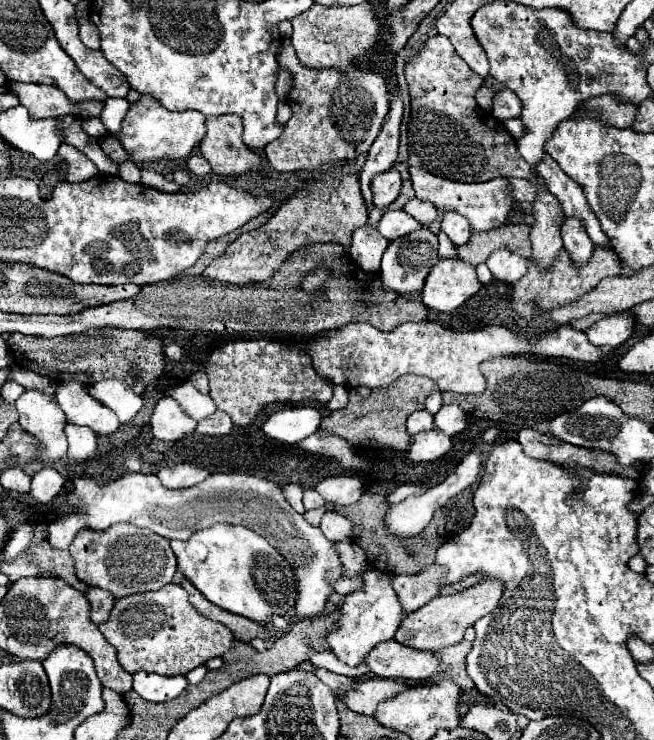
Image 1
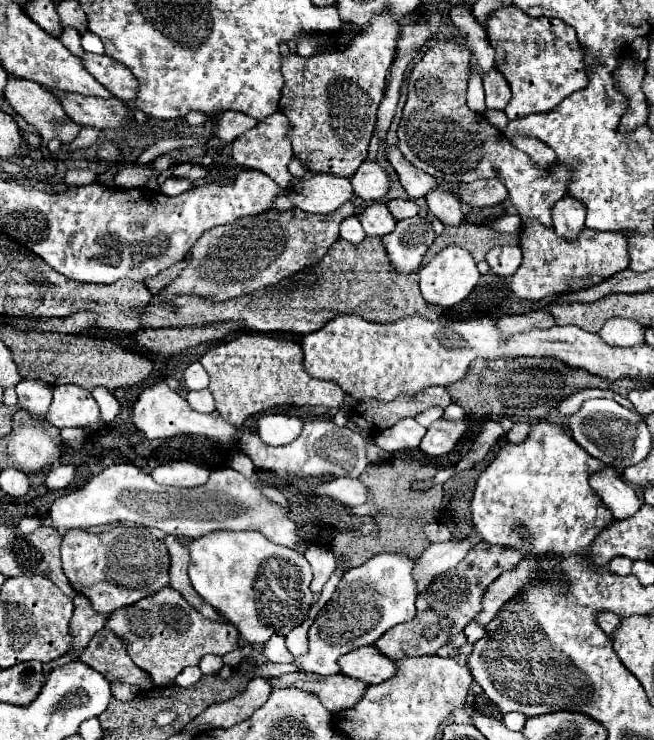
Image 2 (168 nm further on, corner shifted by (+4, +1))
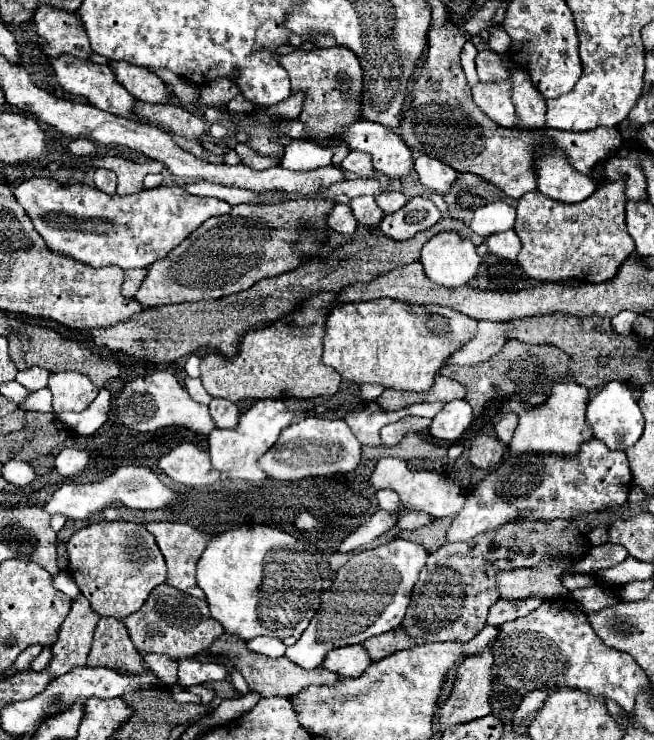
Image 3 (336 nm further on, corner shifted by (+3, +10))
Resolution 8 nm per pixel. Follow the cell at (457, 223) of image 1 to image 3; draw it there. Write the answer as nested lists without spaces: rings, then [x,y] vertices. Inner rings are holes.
[[[424,155],[416,157],[414,167],[416,167],[416,173],[420,177],[420,183],[428,191],[440,193],[440,195],[446,195],[454,183],[454,179],[458,177],[458,173],[452,167],[448,167],[446,163],[436,161],[432,157],[424,157]]]

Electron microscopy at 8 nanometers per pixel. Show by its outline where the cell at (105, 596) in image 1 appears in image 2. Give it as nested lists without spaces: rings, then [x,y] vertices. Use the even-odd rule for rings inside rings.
[[[75,594],[73,604],[75,604],[75,612],[73,612],[73,618],[69,624],[69,634],[73,636],[73,646],[69,652],[73,654],[73,660],[79,660],[79,652],[85,650],[85,646],[89,644],[93,634],[105,626],[107,618],[97,614],[95,610],[91,610],[89,600],[83,594]]]

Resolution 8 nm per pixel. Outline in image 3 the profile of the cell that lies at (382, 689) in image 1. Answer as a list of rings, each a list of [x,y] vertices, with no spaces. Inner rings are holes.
[[[224,633],[218,641],[214,641],[214,645],[202,653],[196,655],[198,661],[212,661],[212,663],[224,663],[228,667],[228,671],[232,667],[240,669],[240,673],[244,675],[250,691],[260,693],[262,697],[272,697],[272,695],[284,695],[284,697],[294,697],[294,693],[300,693],[302,689],[310,687],[310,685],[334,685],[340,681],[340,677],[336,673],[330,673],[324,667],[318,669],[302,669],[298,665],[294,665],[288,657],[266,657],[266,655],[258,655],[254,651],[250,651],[246,647],[246,643],[240,637],[234,637],[230,633]]]

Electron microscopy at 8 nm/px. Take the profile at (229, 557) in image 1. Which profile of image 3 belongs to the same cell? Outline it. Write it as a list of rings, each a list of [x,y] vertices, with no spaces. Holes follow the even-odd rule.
[[[256,523],[214,535],[196,563],[196,581],[198,587],[206,593],[212,617],[224,625],[226,633],[238,635],[244,641],[250,641],[258,635],[298,639],[308,627],[316,609],[320,607],[322,595],[322,577],[316,565],[316,557],[310,551],[306,551],[296,537],[276,527]]]

